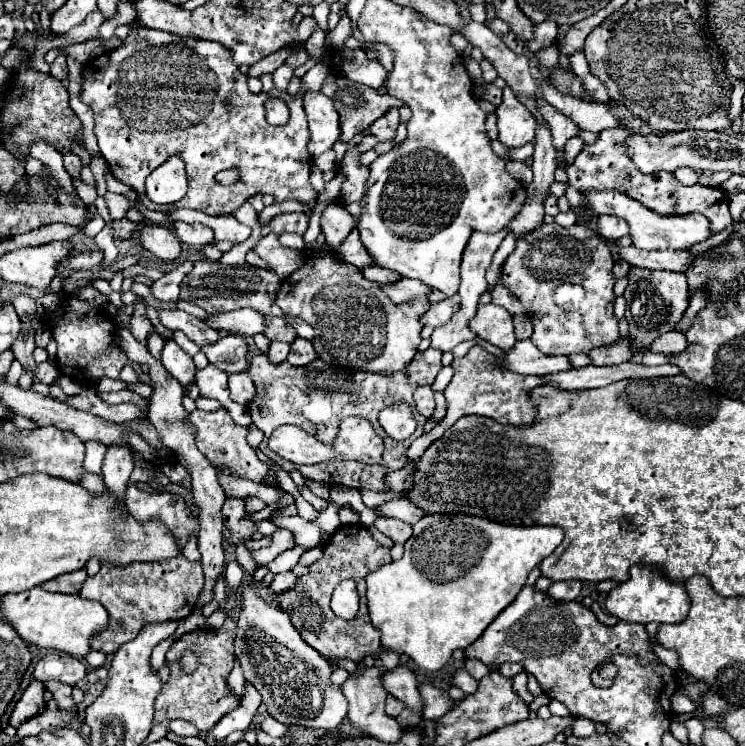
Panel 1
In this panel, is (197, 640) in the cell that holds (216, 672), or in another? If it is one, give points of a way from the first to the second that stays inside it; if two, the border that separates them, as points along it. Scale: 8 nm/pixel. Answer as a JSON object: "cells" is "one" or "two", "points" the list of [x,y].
{"cells":"one","points":[[219,651]]}

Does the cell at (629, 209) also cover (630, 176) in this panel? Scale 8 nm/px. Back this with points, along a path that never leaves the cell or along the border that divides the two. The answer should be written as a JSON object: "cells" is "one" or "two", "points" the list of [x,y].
{"cells":"two","points":[[582,194],[583,192],[590,191],[614,190],[639,201],[644,207],[651,209],[661,216],[669,217],[698,212],[703,213],[708,219]]}

